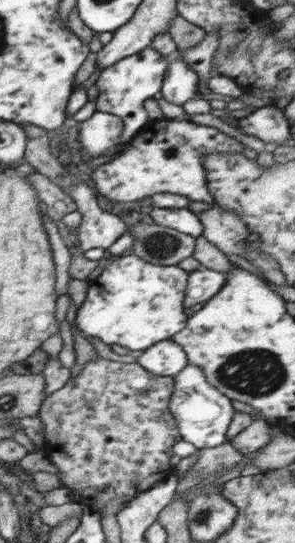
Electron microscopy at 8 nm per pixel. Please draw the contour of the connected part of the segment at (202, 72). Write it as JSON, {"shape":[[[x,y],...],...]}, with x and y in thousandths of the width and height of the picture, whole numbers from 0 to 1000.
{"shape":[[[715,57],[668,85],[627,92],[603,90],[586,105],[593,109],[607,105],[641,116],[678,145],[715,144],[715,107],[722,107],[722,96],[739,88],[742,68],[742,61]]]}

